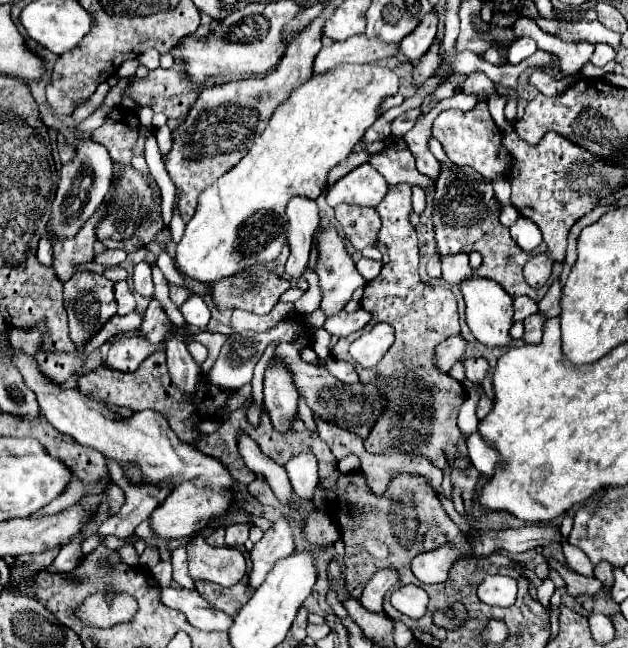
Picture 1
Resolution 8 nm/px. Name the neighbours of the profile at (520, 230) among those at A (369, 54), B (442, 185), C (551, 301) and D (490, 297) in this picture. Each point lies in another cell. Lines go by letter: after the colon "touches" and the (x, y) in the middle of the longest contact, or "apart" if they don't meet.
A: apart
B: touches (518, 245)
C: apart
D: apart

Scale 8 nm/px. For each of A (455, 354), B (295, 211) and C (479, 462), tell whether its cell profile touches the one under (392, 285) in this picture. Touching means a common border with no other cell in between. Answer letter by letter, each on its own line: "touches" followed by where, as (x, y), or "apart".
A: touches (434, 350)
B: apart
C: touches (465, 446)

